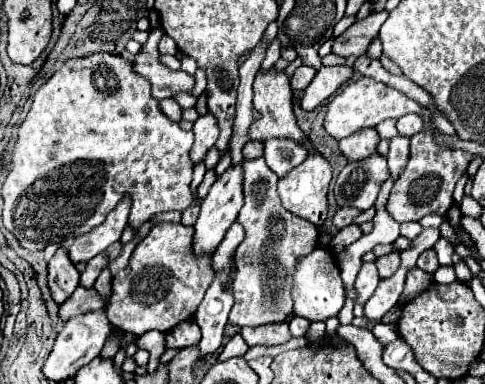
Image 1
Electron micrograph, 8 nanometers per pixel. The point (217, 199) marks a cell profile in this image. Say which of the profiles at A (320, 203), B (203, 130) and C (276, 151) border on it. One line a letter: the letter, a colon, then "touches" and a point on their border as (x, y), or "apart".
A: apart
B: apart
C: apart

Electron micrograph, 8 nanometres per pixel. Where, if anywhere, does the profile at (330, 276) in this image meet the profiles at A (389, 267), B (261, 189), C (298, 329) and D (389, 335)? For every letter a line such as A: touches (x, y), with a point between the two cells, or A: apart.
A: apart
B: touches (292, 278)
C: touches (302, 317)
D: apart

